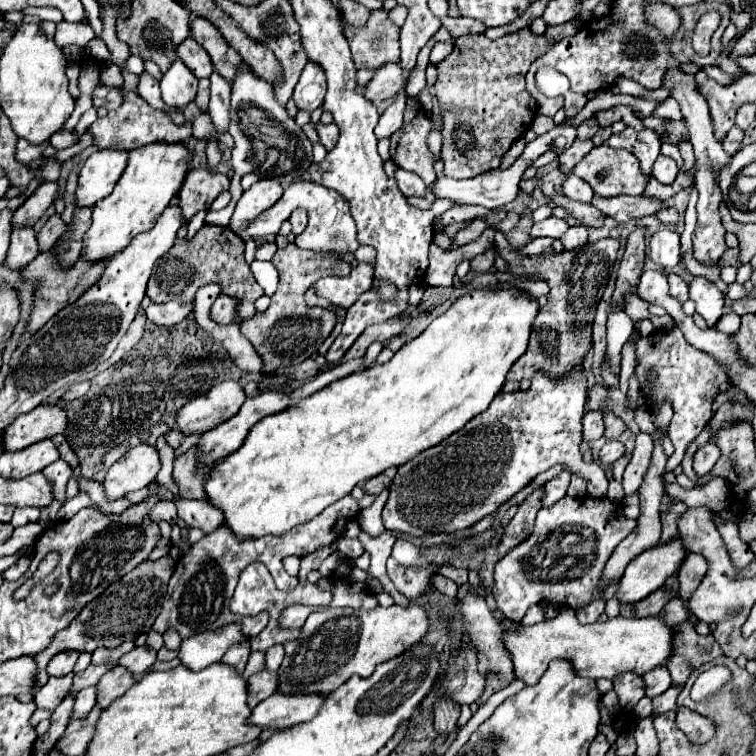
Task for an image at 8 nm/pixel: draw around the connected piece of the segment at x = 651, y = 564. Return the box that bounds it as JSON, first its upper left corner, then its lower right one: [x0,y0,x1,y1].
[615,538,687,604]

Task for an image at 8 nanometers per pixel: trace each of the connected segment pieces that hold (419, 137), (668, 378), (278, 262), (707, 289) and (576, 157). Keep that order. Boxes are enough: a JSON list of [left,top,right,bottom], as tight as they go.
[[391,106,435,186],[635,328,747,476],[241,244,351,376],[689,278,723,328],[559,140,593,174]]

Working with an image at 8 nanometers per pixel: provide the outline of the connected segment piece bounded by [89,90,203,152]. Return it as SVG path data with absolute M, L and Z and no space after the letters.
M123 90L123 104L109 112L105 118L97 118L97 122L89 128L89 132L95 138L95 146L97 148L121 148L121 150L133 150L139 148L143 144L151 144L151 142L179 142L179 140L189 140L191 138L191 118L203 114L195 102L191 102L189 106L181 108L181 112L187 118L185 126L175 126L171 122L171 116L151 108L139 94L135 92L125 92Z

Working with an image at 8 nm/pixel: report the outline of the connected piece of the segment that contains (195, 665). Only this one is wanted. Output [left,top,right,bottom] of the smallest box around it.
[179,624,245,670]

